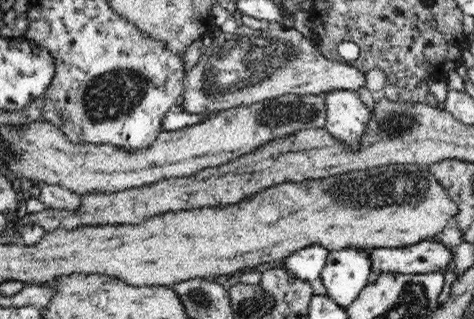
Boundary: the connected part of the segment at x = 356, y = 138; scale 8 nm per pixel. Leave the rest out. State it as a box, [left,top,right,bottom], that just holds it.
[325,91,371,153]

